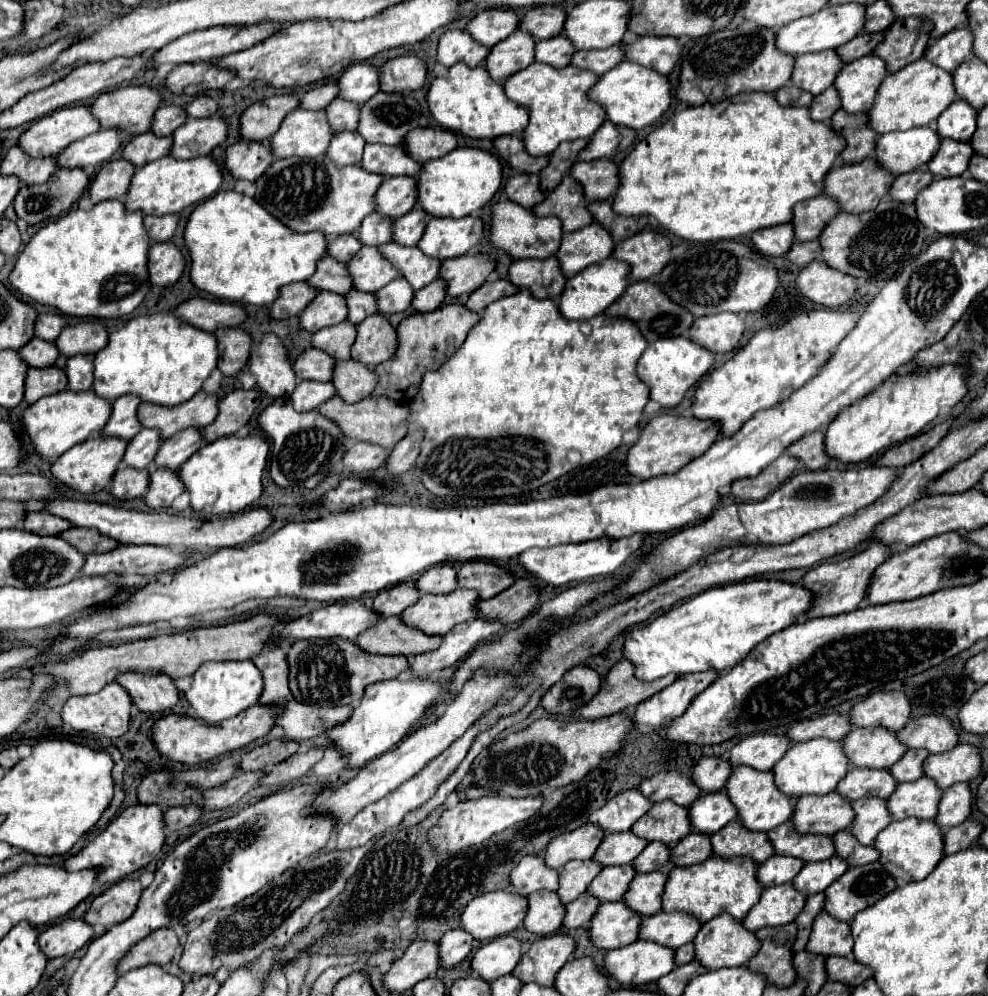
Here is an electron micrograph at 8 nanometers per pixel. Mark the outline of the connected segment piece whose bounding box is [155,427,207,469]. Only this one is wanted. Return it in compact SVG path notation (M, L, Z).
M201 427L183 429L181 433L175 433L173 437L163 441L163 445L155 457L155 465L167 467L167 469L179 469L205 443L207 441L205 441L205 437L201 437Z

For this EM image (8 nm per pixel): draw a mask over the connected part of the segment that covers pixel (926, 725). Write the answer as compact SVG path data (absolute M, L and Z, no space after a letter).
M925 715L911 719L905 729L899 731L899 739L909 749L927 749L929 753L943 753L957 745L957 729L945 715Z

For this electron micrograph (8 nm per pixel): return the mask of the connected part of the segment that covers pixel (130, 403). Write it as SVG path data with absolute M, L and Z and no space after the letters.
M119 397L113 401L113 413L109 423L103 429L103 435L107 437L121 437L121 439L133 439L135 433L141 431L141 423L137 419L137 407L141 401L137 397Z

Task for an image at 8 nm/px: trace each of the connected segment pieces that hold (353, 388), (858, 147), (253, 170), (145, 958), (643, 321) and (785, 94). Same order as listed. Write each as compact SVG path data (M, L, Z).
M339 361L333 373L333 385L337 395L347 403L357 403L373 393L377 387L377 375L359 361Z
M839 109L833 119L831 119L831 127L835 131L839 131L845 139L847 139L847 147L843 149L841 157L845 163L855 163L861 161L861 155L871 155L875 149L875 137L877 133L873 133L871 129L867 129L867 115L853 115L853 113L845 113L843 109Z
M237 141L235 145L227 147L225 167L233 173L235 179L249 179L255 181L265 173L265 169L273 163L273 151L269 143L261 141Z
M157 929L143 941L139 941L135 947L131 947L131 951L121 959L117 971L119 975L123 975L131 969L137 969L149 963L163 967L173 959L177 945L179 945L179 937L173 929Z
M651 281L631 283L627 287L627 291L605 311L605 315L617 315L617 317L627 317L627 319L635 321L649 343L657 341L657 339L665 339L665 337L687 335L689 325L693 325L693 321L695 321L695 317L687 309L681 309L681 305L669 301L669 297L665 297L665 293L661 293L661 289L657 289L655 281L653 283Z
M789 83L777 91L777 101L779 105L785 105L785 107L809 107L813 101L813 95Z

